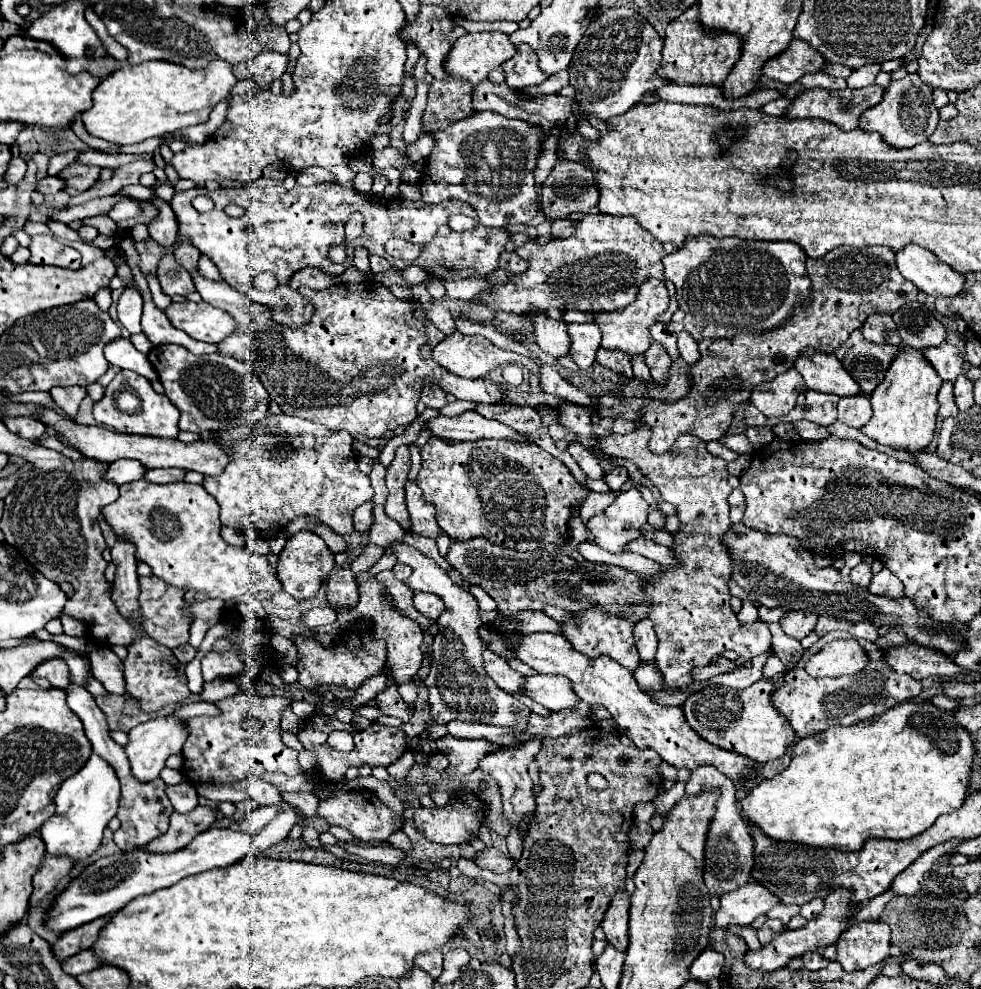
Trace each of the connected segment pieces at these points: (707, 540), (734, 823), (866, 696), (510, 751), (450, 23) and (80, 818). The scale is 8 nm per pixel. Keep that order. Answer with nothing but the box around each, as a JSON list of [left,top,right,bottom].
[[597,426,771,688],[685,764,755,896],[773,636,921,738],[479,736,541,826],[401,5,467,78],[39,754,119,864]]

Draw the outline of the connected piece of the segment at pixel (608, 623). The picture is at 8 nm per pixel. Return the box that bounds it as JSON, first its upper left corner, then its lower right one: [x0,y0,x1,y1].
[563,610,639,672]

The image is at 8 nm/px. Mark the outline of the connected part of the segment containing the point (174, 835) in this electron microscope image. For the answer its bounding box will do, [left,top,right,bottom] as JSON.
[139,806,215,854]

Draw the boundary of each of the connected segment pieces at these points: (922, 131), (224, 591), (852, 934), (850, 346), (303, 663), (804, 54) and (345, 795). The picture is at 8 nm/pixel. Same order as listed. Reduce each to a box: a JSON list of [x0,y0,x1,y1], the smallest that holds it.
[[859,74,939,148],[103,480,283,600],[817,920,891,972],[833,330,899,394],[295,620,387,692],[761,40,825,84],[319,790,405,840]]

